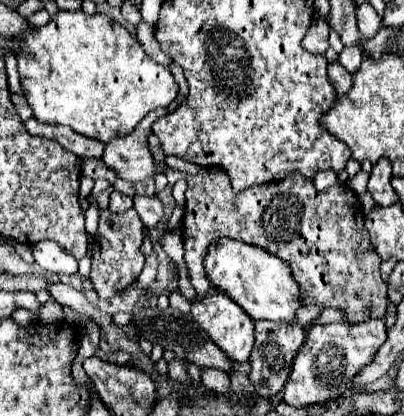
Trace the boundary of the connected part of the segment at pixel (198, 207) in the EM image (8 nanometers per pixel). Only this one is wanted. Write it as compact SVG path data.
M204 171L202 175L188 175L188 189L186 189L186 205L184 205L184 219L182 219L182 239L184 239L184 259L190 269L192 285L198 297L214 291L210 281L204 275L204 255L212 241L220 237L240 239L244 243L256 245L266 249L268 253L286 261L292 269L292 277L300 287L302 305L322 305L340 309L346 315L348 323L362 323L370 319L384 319L386 315L386 283L380 277L380 257L374 251L370 237L364 227L364 211L358 195L346 183L334 183L326 191L316 191L312 179L302 177L300 173L290 173L282 181L252 185L242 193L234 195L230 187L230 177L226 171L210 173Z

